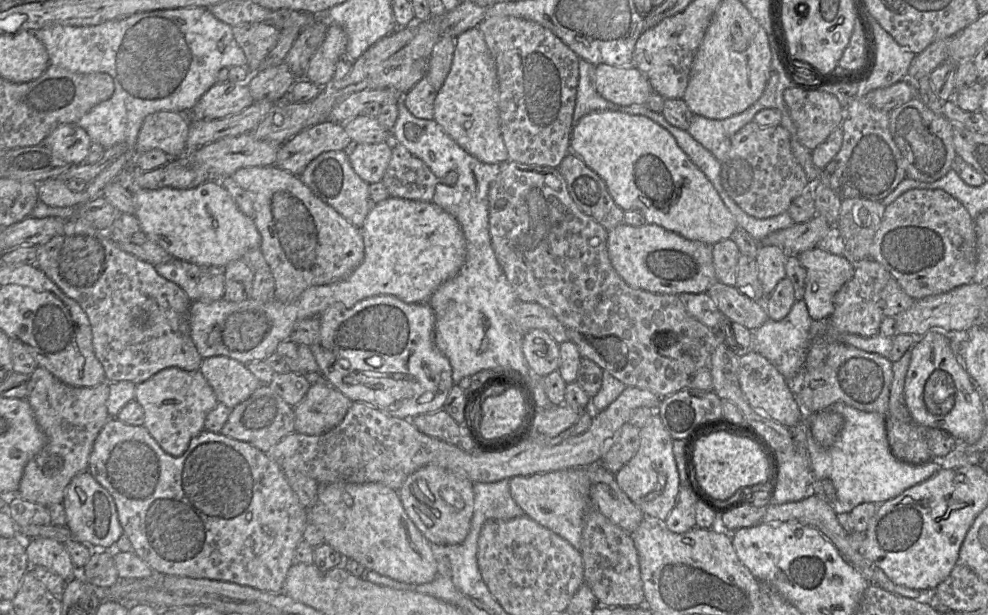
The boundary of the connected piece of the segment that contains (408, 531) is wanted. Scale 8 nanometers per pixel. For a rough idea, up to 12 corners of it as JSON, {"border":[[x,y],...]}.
{"border":[[319,484],[309,523],[344,558],[404,583],[435,578],[398,491]]}

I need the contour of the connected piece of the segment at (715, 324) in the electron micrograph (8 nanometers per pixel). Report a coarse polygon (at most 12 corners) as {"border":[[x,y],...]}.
{"border":[[707,293],[678,295],[690,316],[712,330],[724,316]]}

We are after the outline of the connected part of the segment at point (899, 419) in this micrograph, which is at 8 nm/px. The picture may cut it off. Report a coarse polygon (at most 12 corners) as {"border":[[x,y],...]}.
{"border":[[911,349],[892,363],[885,427],[894,457],[917,465],[958,441],[913,420],[904,400]]}

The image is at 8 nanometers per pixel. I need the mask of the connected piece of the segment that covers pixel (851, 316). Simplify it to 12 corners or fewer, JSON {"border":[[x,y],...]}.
{"border":[[871,258],[834,297],[839,335],[876,335],[889,272]]}

